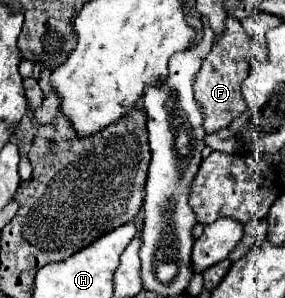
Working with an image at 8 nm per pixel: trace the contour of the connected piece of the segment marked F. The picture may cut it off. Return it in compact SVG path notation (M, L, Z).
M227 16L225 34L221 36L219 44L213 46L209 56L203 60L203 66L195 78L195 98L201 104L201 108L205 110L203 112L205 134L213 134L221 128L227 128L245 110L241 86L249 72L249 60L253 56L253 48L255 48L255 38L251 38L245 32L245 28L241 26L241 22L237 18Z

